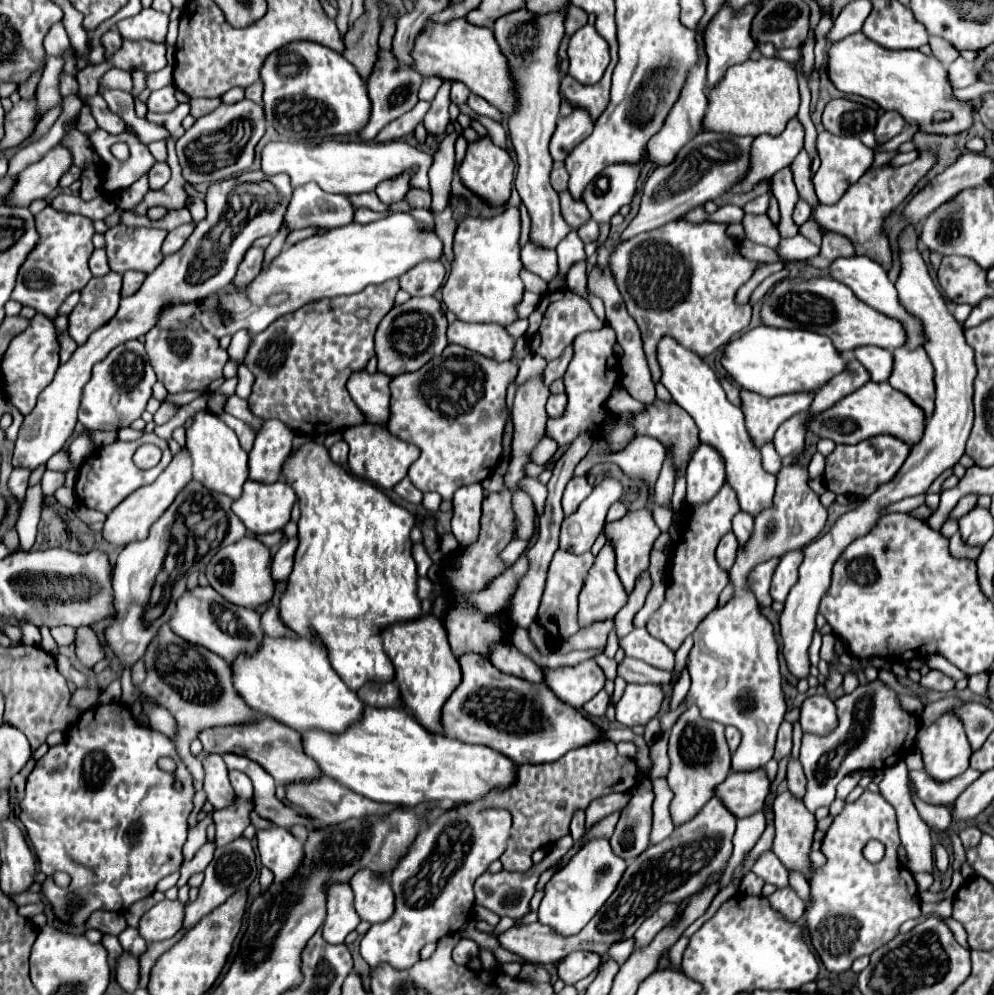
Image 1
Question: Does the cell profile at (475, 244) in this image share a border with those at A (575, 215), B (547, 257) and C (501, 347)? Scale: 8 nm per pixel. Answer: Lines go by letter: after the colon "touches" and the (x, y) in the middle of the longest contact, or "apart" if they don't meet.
A: apart
B: touches (520, 258)
C: touches (480, 323)

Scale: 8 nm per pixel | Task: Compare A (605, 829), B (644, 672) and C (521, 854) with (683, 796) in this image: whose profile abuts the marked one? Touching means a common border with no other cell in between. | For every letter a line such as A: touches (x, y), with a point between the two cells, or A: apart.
A: apart
B: apart
C: touches (668, 754)

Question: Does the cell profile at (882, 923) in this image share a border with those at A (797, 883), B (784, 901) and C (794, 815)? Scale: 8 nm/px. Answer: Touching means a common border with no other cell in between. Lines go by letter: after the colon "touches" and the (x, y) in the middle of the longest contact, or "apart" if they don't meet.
A: touches (810, 893)
B: touches (804, 912)
C: touches (812, 873)

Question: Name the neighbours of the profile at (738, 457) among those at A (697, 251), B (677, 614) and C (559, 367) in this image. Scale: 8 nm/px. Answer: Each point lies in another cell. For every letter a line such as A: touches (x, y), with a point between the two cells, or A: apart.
A: touches (680, 345)
B: touches (734, 494)
C: apart

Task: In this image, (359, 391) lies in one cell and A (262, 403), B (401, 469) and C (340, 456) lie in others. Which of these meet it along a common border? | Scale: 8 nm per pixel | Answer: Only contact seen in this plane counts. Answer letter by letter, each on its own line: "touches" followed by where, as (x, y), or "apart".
A: touches (351, 397)
B: touches (375, 423)
C: apart

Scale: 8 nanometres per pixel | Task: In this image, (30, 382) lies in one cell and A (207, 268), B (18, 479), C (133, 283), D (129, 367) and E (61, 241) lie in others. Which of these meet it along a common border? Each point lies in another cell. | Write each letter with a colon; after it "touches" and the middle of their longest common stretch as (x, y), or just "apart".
A: touches (42, 391)
B: apart
C: apart
D: apart
E: touches (45, 316)

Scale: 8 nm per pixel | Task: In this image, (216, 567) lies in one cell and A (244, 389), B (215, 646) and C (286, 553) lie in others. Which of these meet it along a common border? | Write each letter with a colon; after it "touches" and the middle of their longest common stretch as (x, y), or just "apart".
A: apart
B: touches (230, 601)
C: touches (271, 571)

